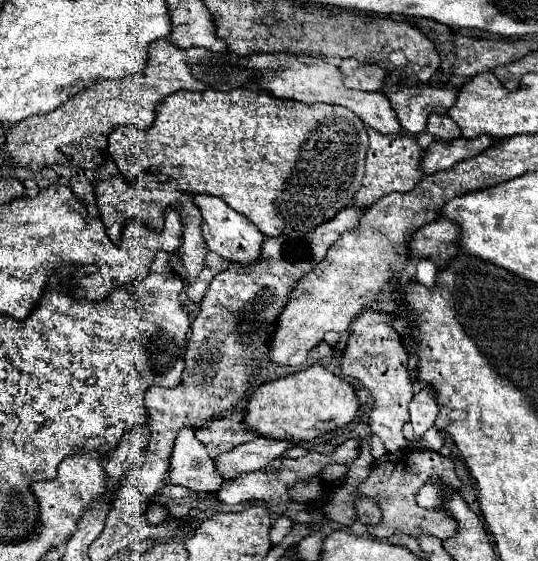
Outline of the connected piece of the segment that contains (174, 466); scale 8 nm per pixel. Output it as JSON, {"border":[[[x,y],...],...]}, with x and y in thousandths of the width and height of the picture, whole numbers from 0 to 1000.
{"border":[[[338,765],[327,779],[312,857],[346,865],[364,879],[405,875],[416,861],[416,854],[398,832],[394,815],[387,811],[383,797],[368,790],[357,765]]]}

